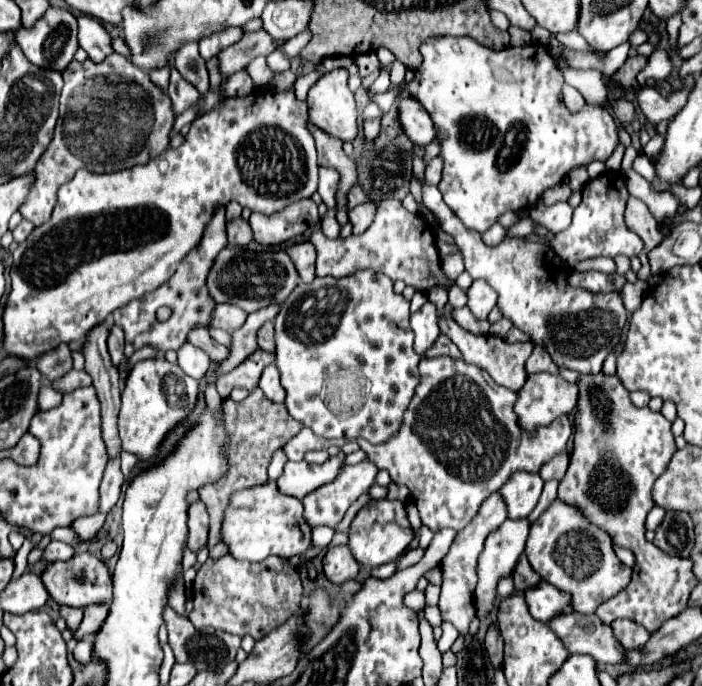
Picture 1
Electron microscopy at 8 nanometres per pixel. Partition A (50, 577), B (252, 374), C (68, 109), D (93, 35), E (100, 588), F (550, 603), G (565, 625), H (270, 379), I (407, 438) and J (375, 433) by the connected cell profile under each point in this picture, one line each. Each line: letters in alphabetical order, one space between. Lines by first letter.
A E
B
C
D
F
G
H
I
J

